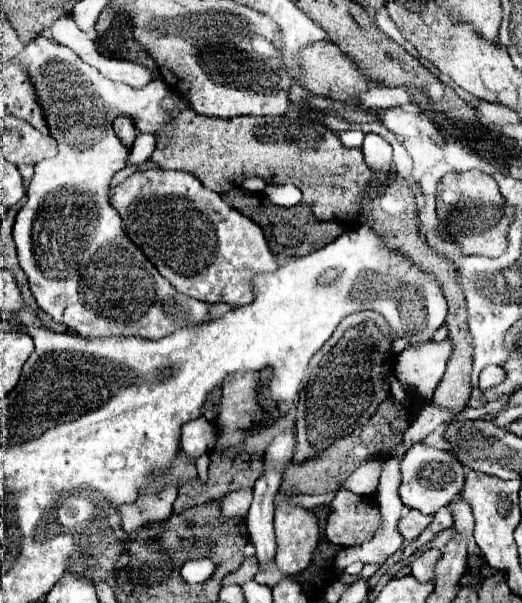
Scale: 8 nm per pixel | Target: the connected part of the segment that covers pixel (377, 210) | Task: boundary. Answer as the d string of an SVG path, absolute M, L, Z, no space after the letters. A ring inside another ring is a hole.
M190 108L172 118L170 126L156 136L156 150L150 160L158 168L184 170L196 176L206 188L222 194L236 186L242 186L246 178L260 176L266 184L294 184L302 192L302 202L318 216L320 222L338 222L346 230L354 230L362 224L372 226L378 232L386 248L410 258L422 272L430 274L444 292L448 302L448 338L452 340L452 354L446 364L446 374L434 392L434 402L454 412L462 412L470 398L470 370L472 370L472 344L466 324L464 294L458 284L454 266L436 256L420 238L416 224L414 196L406 182L386 172L368 170L362 150L344 148L340 138L318 122L304 116L240 116L240 118L212 118L200 116ZM380 188L380 196L378 196Z

